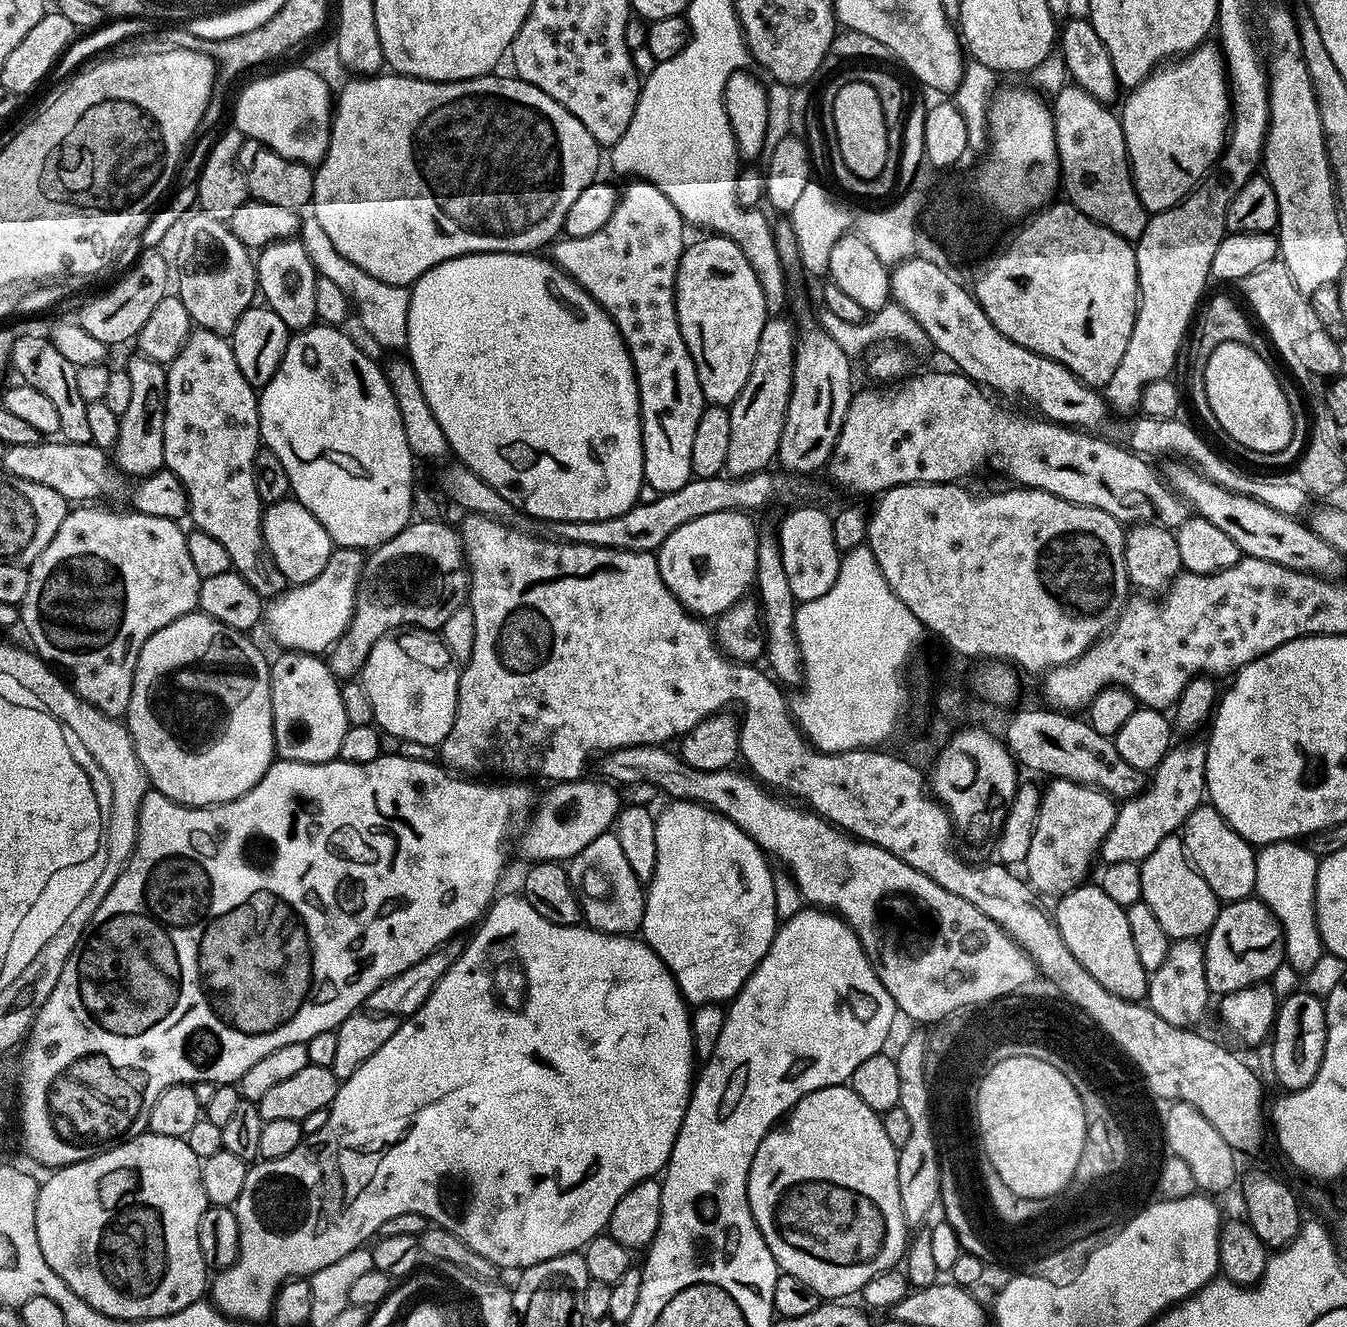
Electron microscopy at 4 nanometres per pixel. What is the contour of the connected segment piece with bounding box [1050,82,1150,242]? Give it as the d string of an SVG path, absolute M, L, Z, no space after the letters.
M1071 82L1054 96L1050 111L1056 127L1062 192L1068 195L1065 196L1067 203L1082 210L1086 218L1135 242L1146 230L1150 214L1136 193L1124 131L1119 115L1112 110L1109 105L1098 102L1098 98L1086 94L1086 90Z

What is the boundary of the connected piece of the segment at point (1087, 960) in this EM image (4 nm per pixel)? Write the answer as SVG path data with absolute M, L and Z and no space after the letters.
M1085 882L1072 892L1055 901L1056 925L1062 934L1062 942L1078 958L1080 965L1110 994L1123 1000L1143 1001L1148 994L1150 973L1138 962L1138 950L1134 950L1134 938L1130 938L1130 922L1126 909L1110 894L1100 889L1099 883Z

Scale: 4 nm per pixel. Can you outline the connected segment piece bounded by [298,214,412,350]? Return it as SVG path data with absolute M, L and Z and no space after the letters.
M308 214L300 221L300 231L298 239L306 246L306 254L310 254L310 262L315 266L317 273L326 278L330 278L335 285L348 297L351 307L354 309L354 316L360 319L362 327L368 331L368 336L376 344L381 344L384 348L408 347L408 311L410 310L411 291L402 284L387 284L354 266L338 250L334 248L334 242L326 238L326 230L322 230L318 218Z

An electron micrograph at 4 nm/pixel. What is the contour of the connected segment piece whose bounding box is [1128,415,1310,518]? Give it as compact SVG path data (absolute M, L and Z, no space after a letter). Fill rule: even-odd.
M1141 415L1130 430L1129 447L1145 458L1152 456L1168 456L1164 458L1179 458L1195 466L1207 480L1213 480L1218 486L1230 490L1234 494L1242 494L1278 510L1278 514L1303 517L1303 512L1309 511L1308 500L1310 494L1299 483L1291 484L1288 480L1271 480L1268 476L1251 476L1232 464L1227 464L1194 429L1183 424L1180 418L1170 420L1155 420L1149 416ZM1308 508L1308 509L1307 509Z

